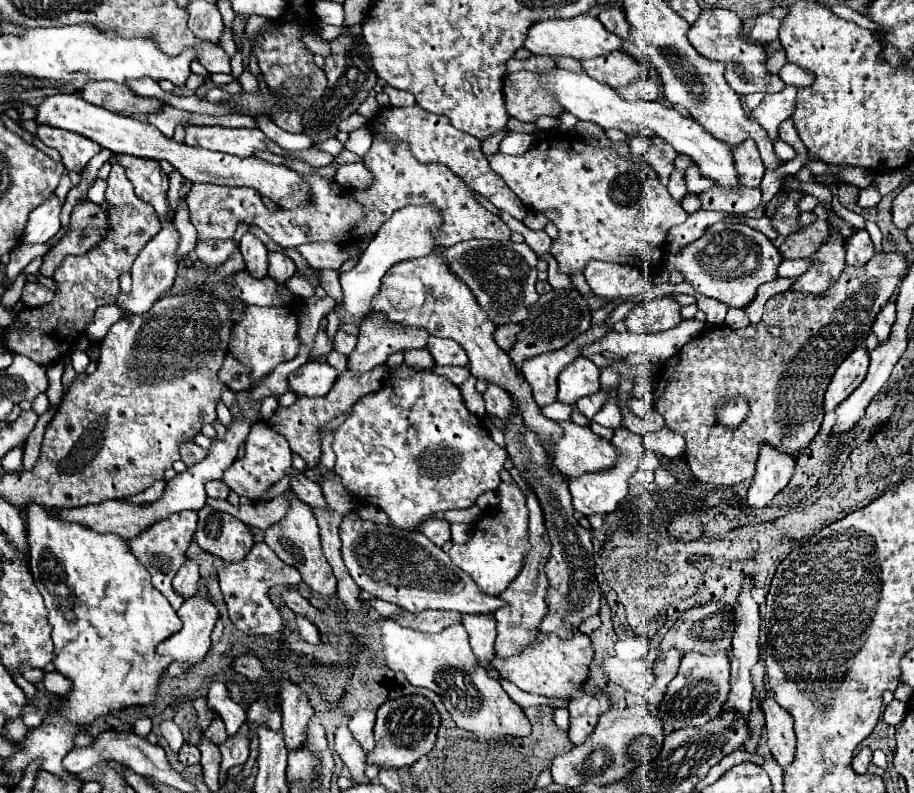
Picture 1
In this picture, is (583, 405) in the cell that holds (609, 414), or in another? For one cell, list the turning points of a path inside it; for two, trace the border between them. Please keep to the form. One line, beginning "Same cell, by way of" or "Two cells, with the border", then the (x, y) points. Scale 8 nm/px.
Two cells, with the border (591, 420), (594, 418), (594, 415), (596, 415), (596, 413), (598, 413), (598, 411), (602, 409), (607, 399), (613, 394)

